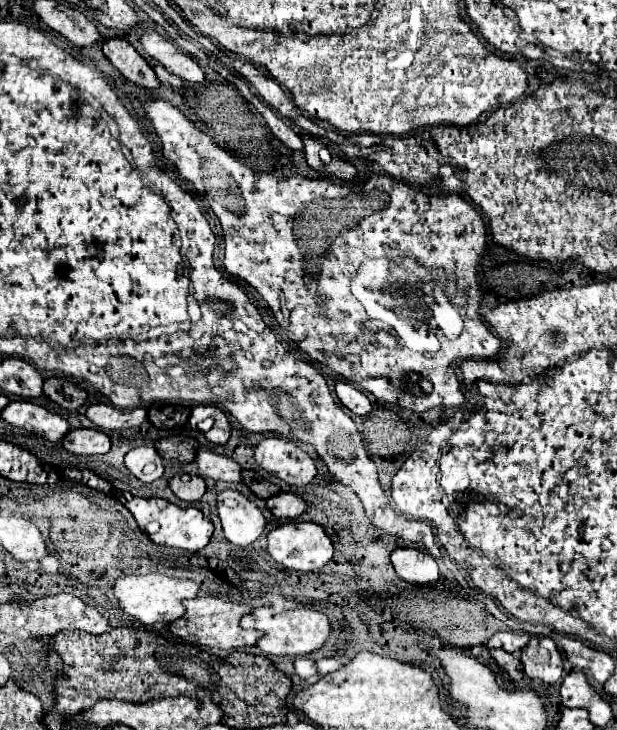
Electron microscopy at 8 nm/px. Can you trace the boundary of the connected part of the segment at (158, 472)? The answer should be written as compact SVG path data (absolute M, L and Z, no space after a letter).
M141 446L141 448L133 448L131 452L127 452L125 456L125 466L141 480L141 482L155 482L163 476L165 466L163 466L163 458L159 456L159 452L155 450L155 446Z

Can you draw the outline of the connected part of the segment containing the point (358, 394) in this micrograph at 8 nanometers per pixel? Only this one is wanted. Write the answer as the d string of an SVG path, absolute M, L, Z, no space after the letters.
M339 380L337 382L337 396L339 396L339 400L353 412L353 414L359 414L359 416L367 416L371 410L373 410L373 406L371 406L371 402L369 402L369 398L359 390L359 388L355 388L353 384L349 384L349 382L343 382L343 380Z

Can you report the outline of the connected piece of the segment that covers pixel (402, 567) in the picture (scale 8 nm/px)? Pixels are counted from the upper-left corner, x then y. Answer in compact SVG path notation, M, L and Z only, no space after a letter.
M399 546L391 552L391 562L399 578L409 584L431 584L439 580L437 562L427 552Z

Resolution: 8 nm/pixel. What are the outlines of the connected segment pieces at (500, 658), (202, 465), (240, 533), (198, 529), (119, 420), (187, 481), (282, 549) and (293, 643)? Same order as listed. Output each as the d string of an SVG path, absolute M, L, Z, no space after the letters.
M489 650L489 652L491 652L491 658L493 658L501 668L507 670L507 674L511 676L511 680L521 680L521 678L525 676L523 664L521 664L519 658L515 658L513 654L509 654L509 652L505 652L505 650Z
M199 450L195 458L201 476L213 478L213 480L225 480L225 482L241 482L241 466L221 454L215 454L211 450Z
M223 490L217 496L219 518L225 530L225 538L235 546L253 544L265 530L263 512L237 490Z
M127 496L125 506L131 510L141 530L145 530L145 526L151 520L157 520L161 524L161 530L155 536L151 536L155 544L165 544L165 546L175 546L175 548L183 548L189 552L197 552L197 550L203 550L211 540L213 524L197 508L181 508L163 498L137 498L137 496Z
M93 404L87 408L87 418L101 430L123 430L123 428L135 428L147 418L147 408L135 408L135 410L119 410L109 404Z
M175 474L169 480L169 486L175 492L175 496L185 502L197 502L207 490L205 480L201 476L193 476L193 474Z
M287 522L267 534L267 552L275 562L309 572L325 566L333 556L333 544L315 522Z
M263 606L263 608L255 608L249 616L249 620L255 620L255 624L251 624L253 628L265 632L265 636L257 642L257 646L261 648L263 654L275 654L275 656L305 656L311 654L315 650L319 650L321 646L325 646L327 638L331 636L331 626L329 626L329 618L323 612L317 610L307 610L307 608L295 608L295 610L283 610L277 612L271 606Z

